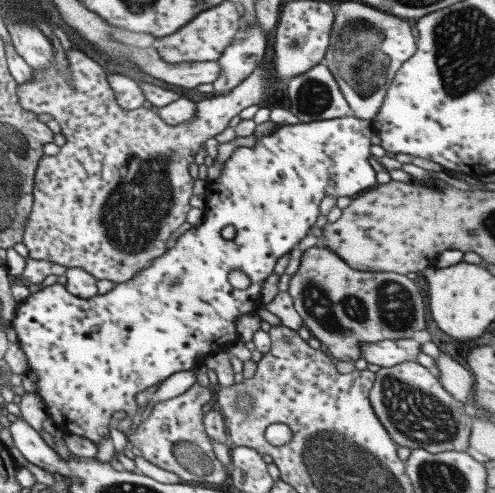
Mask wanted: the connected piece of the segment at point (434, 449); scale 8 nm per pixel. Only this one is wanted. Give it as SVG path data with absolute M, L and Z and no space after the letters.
M415 362L379 367L374 372L368 399L377 420L396 445L423 449L431 454L443 451L463 452L467 448L472 411L469 405L455 400L440 385L432 369Z

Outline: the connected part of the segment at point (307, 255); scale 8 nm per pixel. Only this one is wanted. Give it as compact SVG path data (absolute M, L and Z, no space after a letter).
M323 244L311 245L299 258L299 266L290 276L287 294L293 301L293 308L305 326L320 344L327 348L327 353L343 361L354 362L360 358L360 346L385 339L411 339L413 332L425 328L423 300L419 286L402 274L394 272L363 272L351 268L335 252Z

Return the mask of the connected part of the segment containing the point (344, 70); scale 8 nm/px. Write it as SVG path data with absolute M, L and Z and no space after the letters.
M343 2L335 10L329 39L325 66L352 110L351 115L371 120L379 110L395 72L415 53L416 39L411 35L409 24L365 4Z

